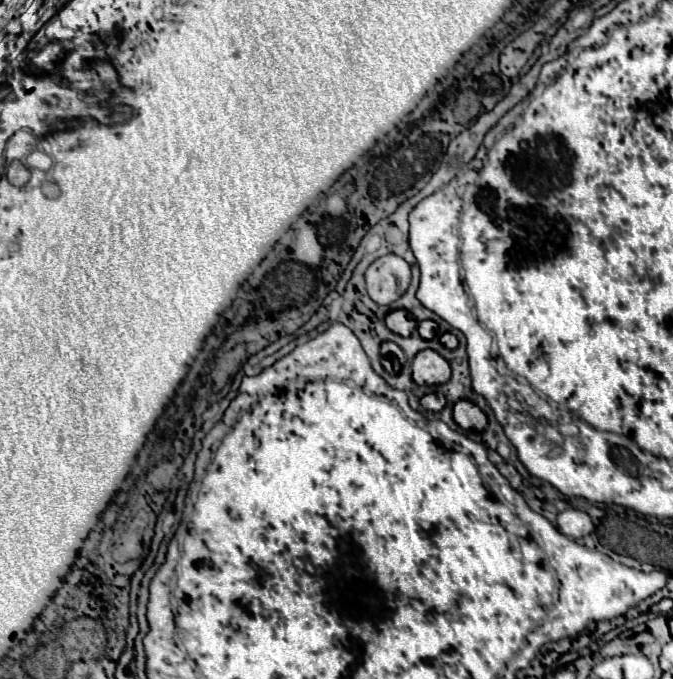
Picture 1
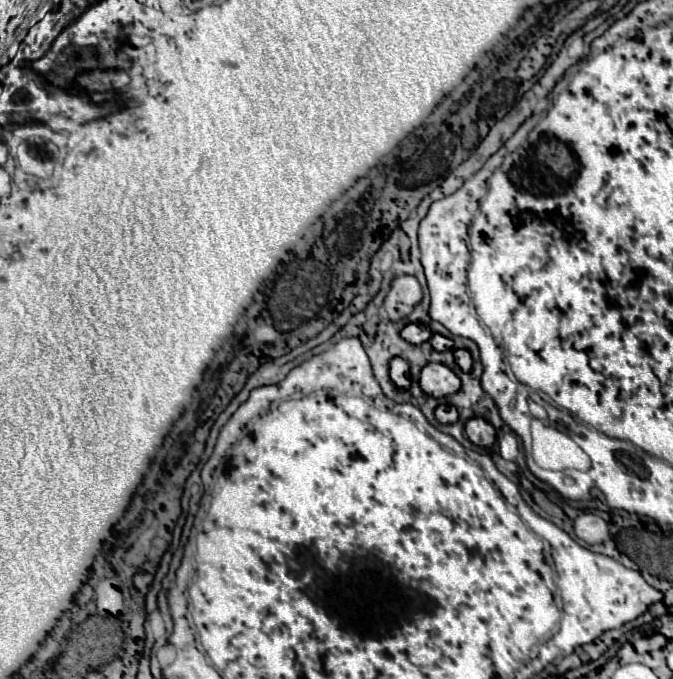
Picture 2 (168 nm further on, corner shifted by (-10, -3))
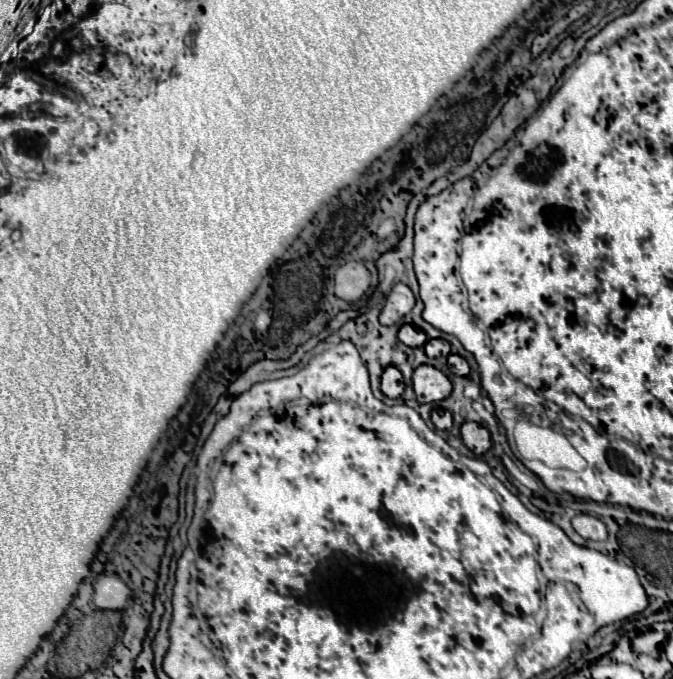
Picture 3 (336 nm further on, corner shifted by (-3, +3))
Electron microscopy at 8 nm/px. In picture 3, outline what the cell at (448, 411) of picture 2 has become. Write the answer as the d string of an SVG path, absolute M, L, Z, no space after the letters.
M436 407L432 411L432 423L438 427L438 429L450 429L452 427L452 415L442 409L442 407Z

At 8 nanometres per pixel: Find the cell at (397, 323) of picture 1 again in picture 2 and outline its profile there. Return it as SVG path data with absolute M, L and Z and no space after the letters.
M407 323L403 329L401 329L401 337L407 341L407 343L415 343L415 345L421 345L425 341L429 341L433 335L433 331L423 325L423 323Z

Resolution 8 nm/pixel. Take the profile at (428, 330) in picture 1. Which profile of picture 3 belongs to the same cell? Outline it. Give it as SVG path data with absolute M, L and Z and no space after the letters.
M430 339L424 345L424 350L428 357L442 357L442 355L450 353L450 343L444 339Z

